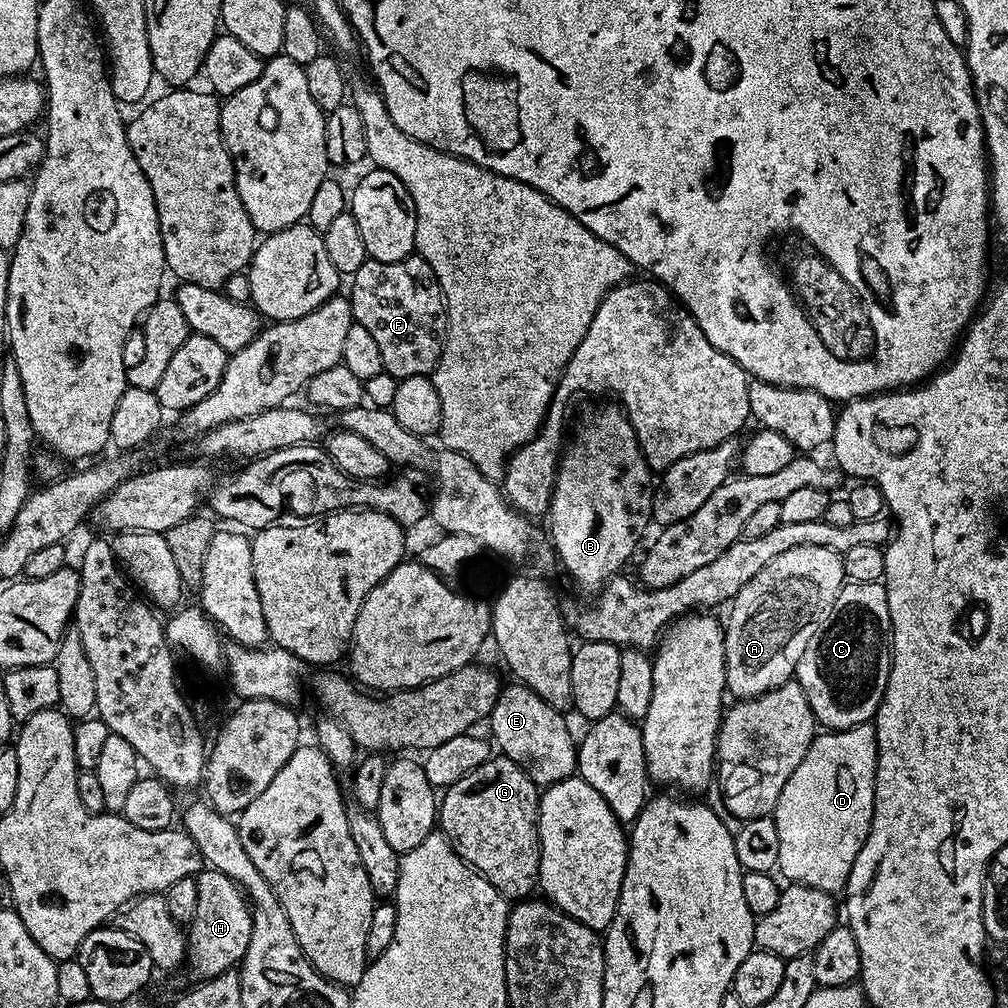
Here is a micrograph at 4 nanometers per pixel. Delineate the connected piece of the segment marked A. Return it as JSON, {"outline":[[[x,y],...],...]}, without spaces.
{"outline":[[[794,546],[794,550],[786,550],[786,554],[778,554],[778,558],[774,558],[774,562],[766,562],[766,566],[762,566],[762,570],[758,570],[758,574],[754,574],[754,578],[750,578],[750,582],[746,582],[746,586],[742,586],[742,590],[739,594],[730,601],[732,613],[728,616],[728,624],[726,620],[726,631],[724,634],[727,691],[731,693],[731,695],[733,692],[733,697],[741,700],[750,700],[754,696],[765,696],[770,690],[774,690],[778,686],[782,686],[788,680],[793,679],[796,675],[798,658],[802,658],[802,654],[805,653],[806,646],[810,643],[813,629],[827,620],[830,610],[834,606],[834,598],[838,598],[838,594],[845,583],[843,555],[834,550],[830,550],[826,546]]]}

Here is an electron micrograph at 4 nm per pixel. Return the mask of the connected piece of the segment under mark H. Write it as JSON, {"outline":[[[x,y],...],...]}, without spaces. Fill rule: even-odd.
{"outline":[[[204,870],[196,876],[198,886],[198,914],[194,914],[187,929],[188,954],[186,962],[192,966],[197,981],[212,980],[235,969],[250,946],[252,909],[240,887],[226,874]]]}

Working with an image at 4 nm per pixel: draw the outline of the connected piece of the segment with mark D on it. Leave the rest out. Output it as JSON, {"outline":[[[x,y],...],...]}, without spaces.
{"outline":[[[875,723],[859,724],[841,732],[824,730],[817,734],[798,770],[794,770],[786,786],[782,786],[782,794],[776,803],[774,819],[778,826],[779,875],[784,875],[785,881],[793,884],[805,884],[833,894],[843,893],[854,866],[854,858],[858,858],[858,850],[862,850],[872,825],[875,789]]]}

